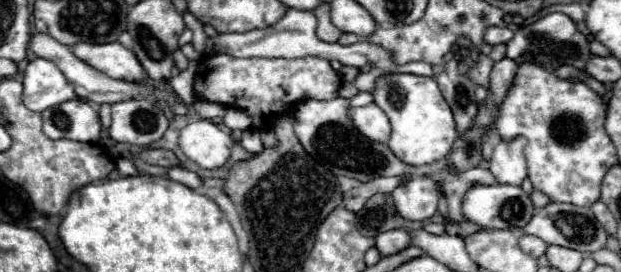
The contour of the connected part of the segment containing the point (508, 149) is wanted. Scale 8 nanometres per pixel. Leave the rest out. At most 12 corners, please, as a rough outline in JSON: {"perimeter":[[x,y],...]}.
{"perimeter":[[523,137],[499,141],[489,171],[503,185],[527,177]]}

